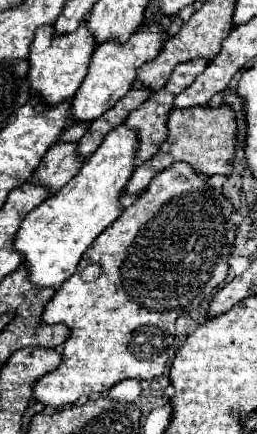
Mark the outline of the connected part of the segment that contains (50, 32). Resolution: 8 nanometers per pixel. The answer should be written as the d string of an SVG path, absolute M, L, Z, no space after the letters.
M82 21L76 31L66 35L56 35L54 25L44 25L36 31L36 37L32 41L30 55L28 55L30 73L26 83L30 85L32 93L38 93L42 97L42 103L36 105L38 111L42 111L46 105L56 105L60 101L74 97L74 93L78 91L78 85L88 73L94 49L96 49L96 37L86 27L86 21Z

